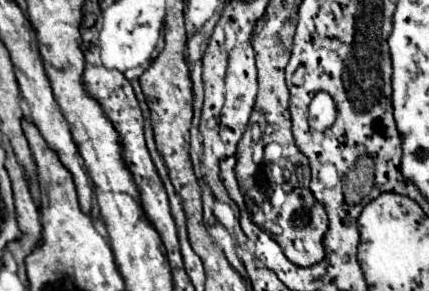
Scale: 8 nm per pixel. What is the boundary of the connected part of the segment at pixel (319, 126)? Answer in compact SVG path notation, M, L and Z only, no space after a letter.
M325 91L317 93L309 105L309 127L313 131L325 131L333 125L335 117L337 117L337 109L333 97L329 97L329 93Z

